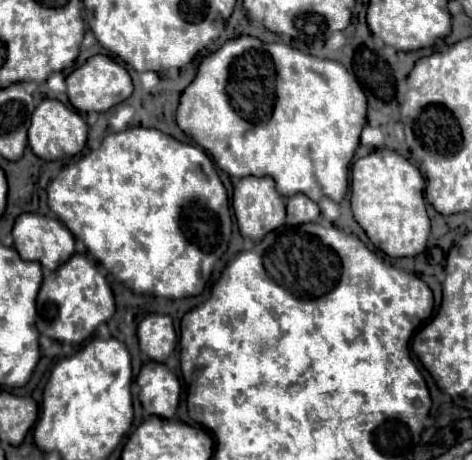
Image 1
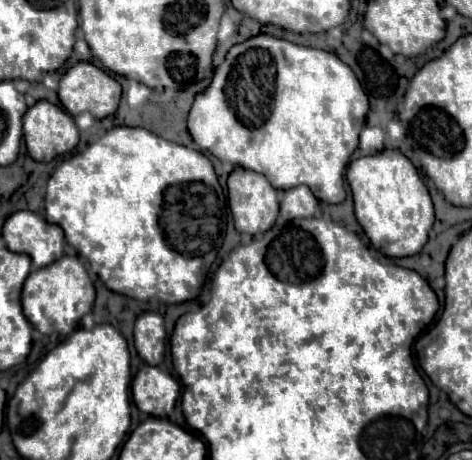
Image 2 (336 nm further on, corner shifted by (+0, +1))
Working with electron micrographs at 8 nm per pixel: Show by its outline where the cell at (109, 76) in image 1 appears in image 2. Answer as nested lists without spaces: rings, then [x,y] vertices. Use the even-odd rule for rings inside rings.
[[[79,62],[63,74],[57,94],[59,94],[63,108],[73,116],[77,116],[81,112],[89,112],[93,118],[105,118],[117,110],[119,98],[121,98],[121,86],[117,80],[113,80],[101,68],[97,68],[89,62]]]

